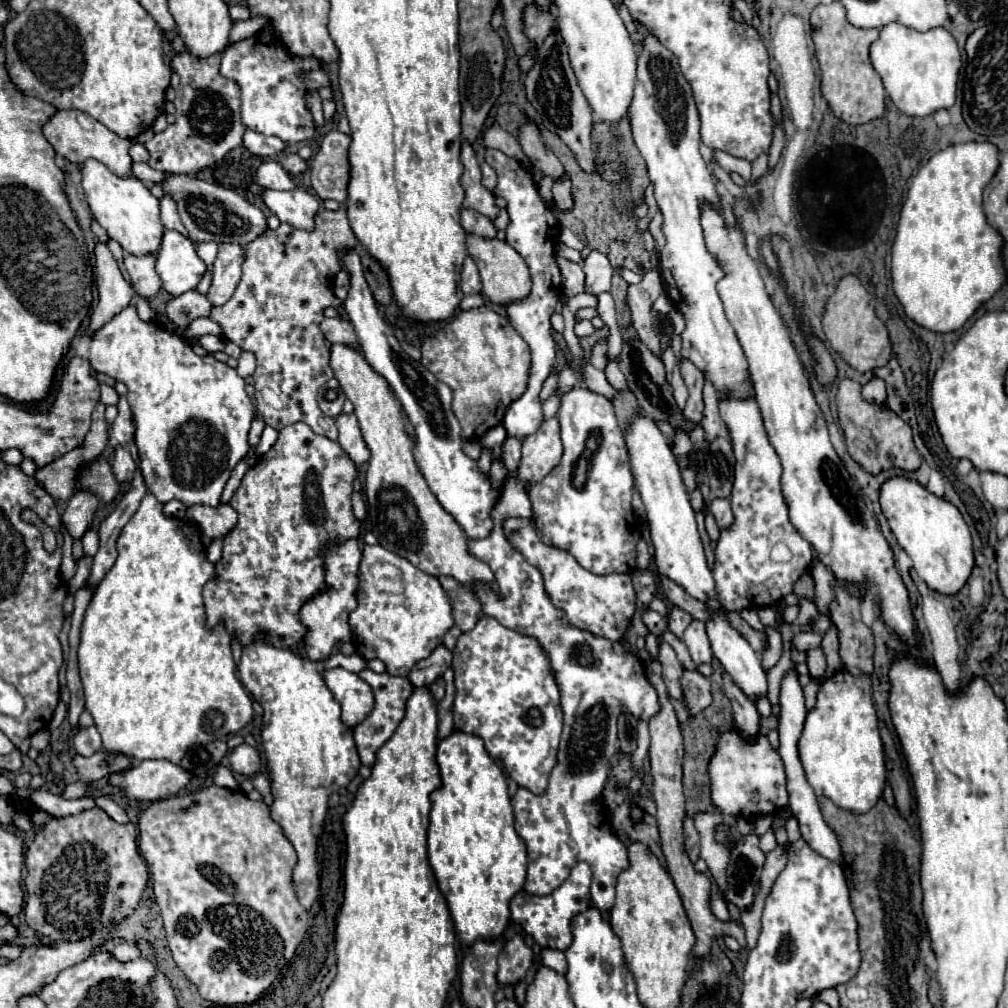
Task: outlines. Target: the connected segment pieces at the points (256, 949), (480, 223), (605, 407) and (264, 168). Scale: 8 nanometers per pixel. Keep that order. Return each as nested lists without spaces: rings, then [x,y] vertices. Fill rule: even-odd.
[[[210,785],[206,789],[198,789],[188,795],[176,795],[168,799],[154,801],[138,821],[140,829],[140,851],[142,857],[148,863],[152,883],[154,883],[154,895],[156,903],[160,905],[160,913],[164,919],[164,929],[166,929],[166,941],[172,951],[172,959],[176,965],[182,969],[182,973],[198,987],[198,993],[216,1005],[238,1005],[238,1003],[254,1003],[278,977],[280,969],[294,957],[296,947],[304,939],[308,931],[308,913],[304,907],[300,907],[294,885],[292,885],[292,869],[298,863],[298,855],[294,845],[286,839],[282,827],[270,817],[268,807],[264,801],[250,801],[246,793],[242,791],[232,791],[232,789],[222,789],[216,785]]]
[[[462,209],[460,225],[468,235],[478,235],[478,237],[484,237],[484,239],[496,237],[496,227],[492,225],[492,221],[484,215],[478,215],[472,209]]]
[[[572,389],[562,397],[558,419],[562,427],[564,455],[560,465],[556,465],[540,483],[534,483],[530,489],[532,521],[544,541],[550,541],[550,545],[556,549],[568,551],[586,571],[596,575],[632,573],[636,567],[636,543],[642,535],[630,505],[634,477],[624,433],[616,421],[614,407],[606,397],[592,393],[590,389]]]
[[[264,161],[258,167],[256,177],[258,177],[260,187],[264,187],[264,189],[278,189],[278,191],[296,189],[296,181],[292,179],[292,175],[288,171],[284,171],[282,165],[276,161]]]

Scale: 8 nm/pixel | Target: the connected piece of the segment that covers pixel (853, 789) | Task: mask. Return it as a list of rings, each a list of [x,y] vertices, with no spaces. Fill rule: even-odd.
[[[846,669],[834,673],[818,691],[818,701],[814,711],[808,713],[804,731],[800,735],[800,761],[806,771],[806,779],[816,795],[832,799],[838,807],[848,809],[856,815],[868,813],[884,793],[886,785],[886,765],[884,765],[884,747],[878,731],[878,715],[872,703],[872,687],[866,675],[852,675]]]

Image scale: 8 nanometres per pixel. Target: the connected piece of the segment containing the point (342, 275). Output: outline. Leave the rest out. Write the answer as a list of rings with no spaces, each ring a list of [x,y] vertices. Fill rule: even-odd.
[[[344,269],[334,277],[332,289],[334,289],[334,293],[336,293],[340,299],[346,299],[346,295],[348,295],[348,291],[350,291],[350,277],[348,277],[348,273],[346,273]]]

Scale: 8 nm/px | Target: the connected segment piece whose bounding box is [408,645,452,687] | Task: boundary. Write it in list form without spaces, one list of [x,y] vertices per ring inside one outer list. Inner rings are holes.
[[[440,645],[434,649],[434,653],[428,659],[422,659],[414,665],[408,679],[412,681],[412,685],[428,687],[436,679],[442,677],[442,673],[450,667],[450,663],[452,663],[452,651],[448,651],[444,645]]]

